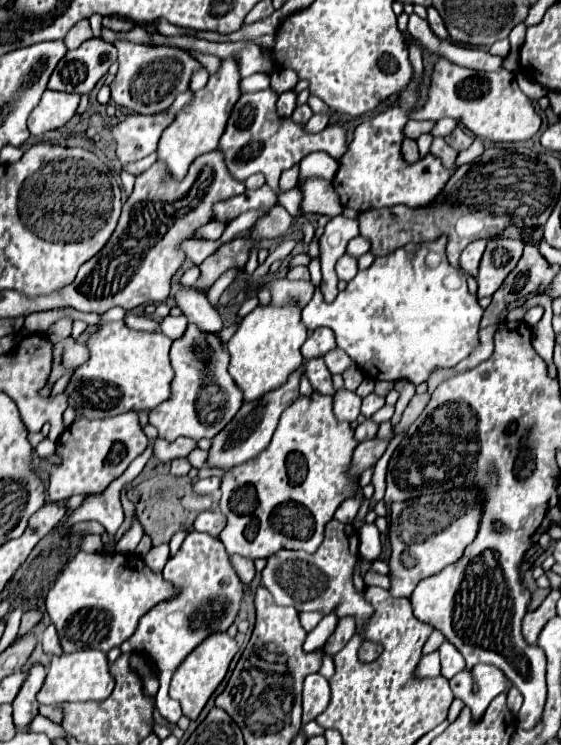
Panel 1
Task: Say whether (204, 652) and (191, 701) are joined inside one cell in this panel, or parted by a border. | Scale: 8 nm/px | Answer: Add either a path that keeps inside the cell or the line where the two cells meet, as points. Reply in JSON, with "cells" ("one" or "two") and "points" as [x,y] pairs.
{"cells":"one","points":[[196,677]]}

